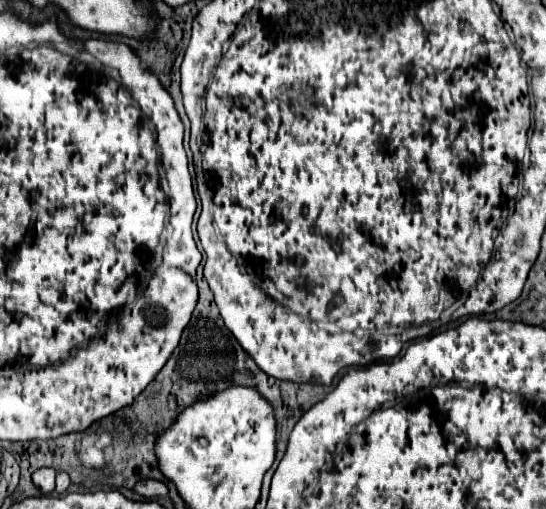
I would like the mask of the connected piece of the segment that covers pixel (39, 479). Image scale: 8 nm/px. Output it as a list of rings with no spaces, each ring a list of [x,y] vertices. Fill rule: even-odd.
[[[42,467],[42,469],[38,469],[38,471],[32,475],[32,481],[34,481],[34,485],[36,485],[42,493],[52,493],[52,491],[54,491],[54,477],[56,477],[56,471],[54,471],[54,469]]]

